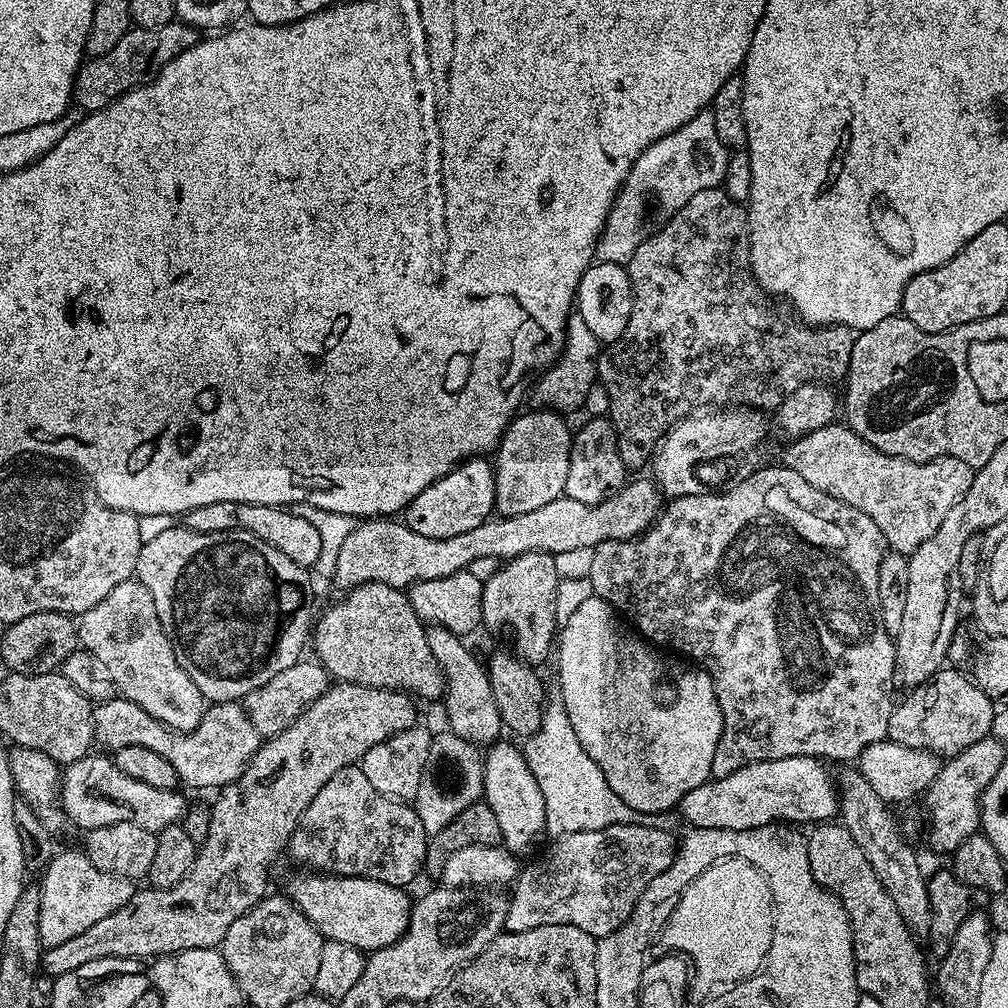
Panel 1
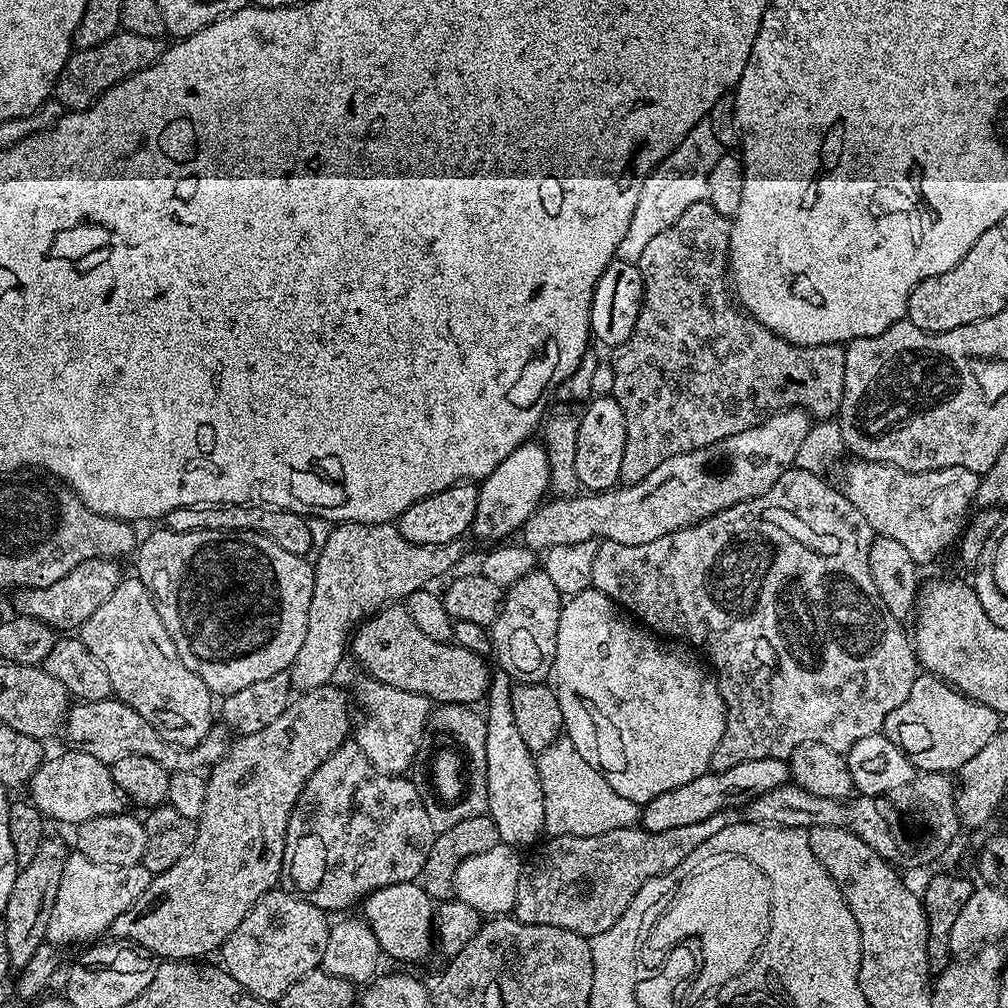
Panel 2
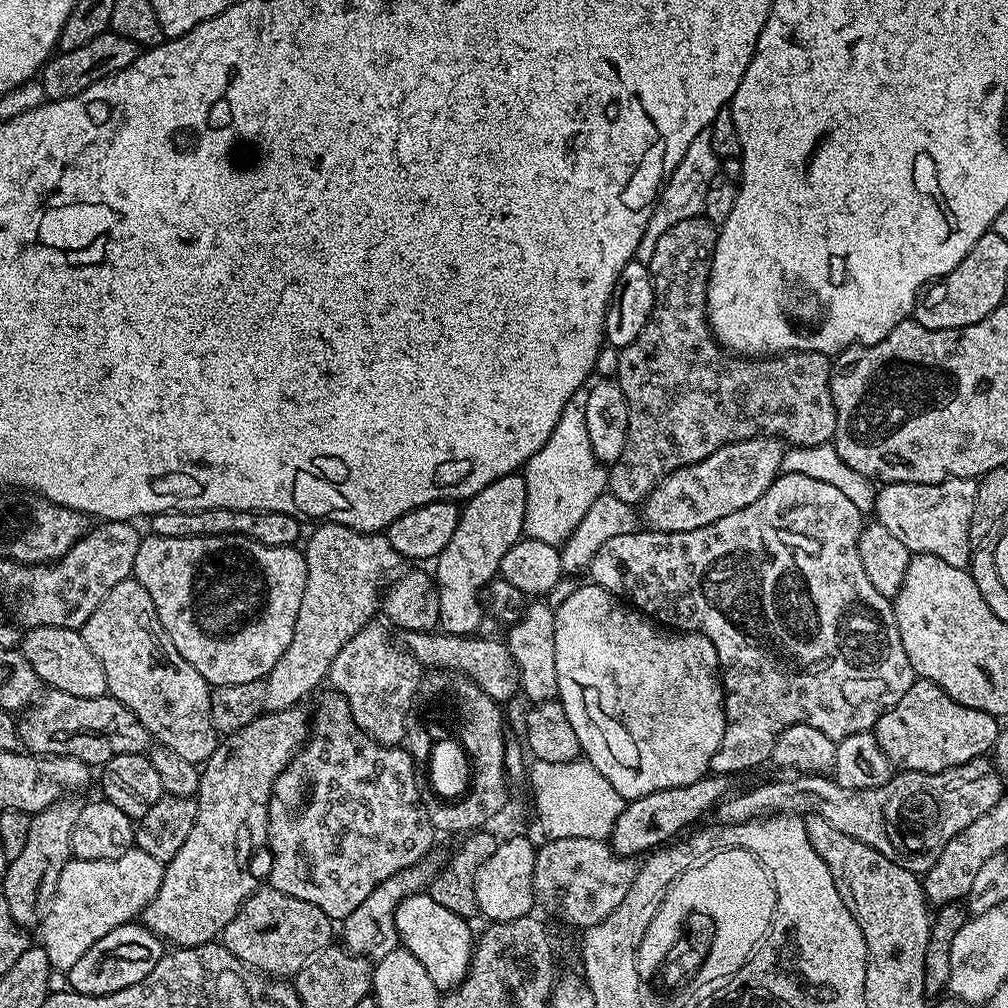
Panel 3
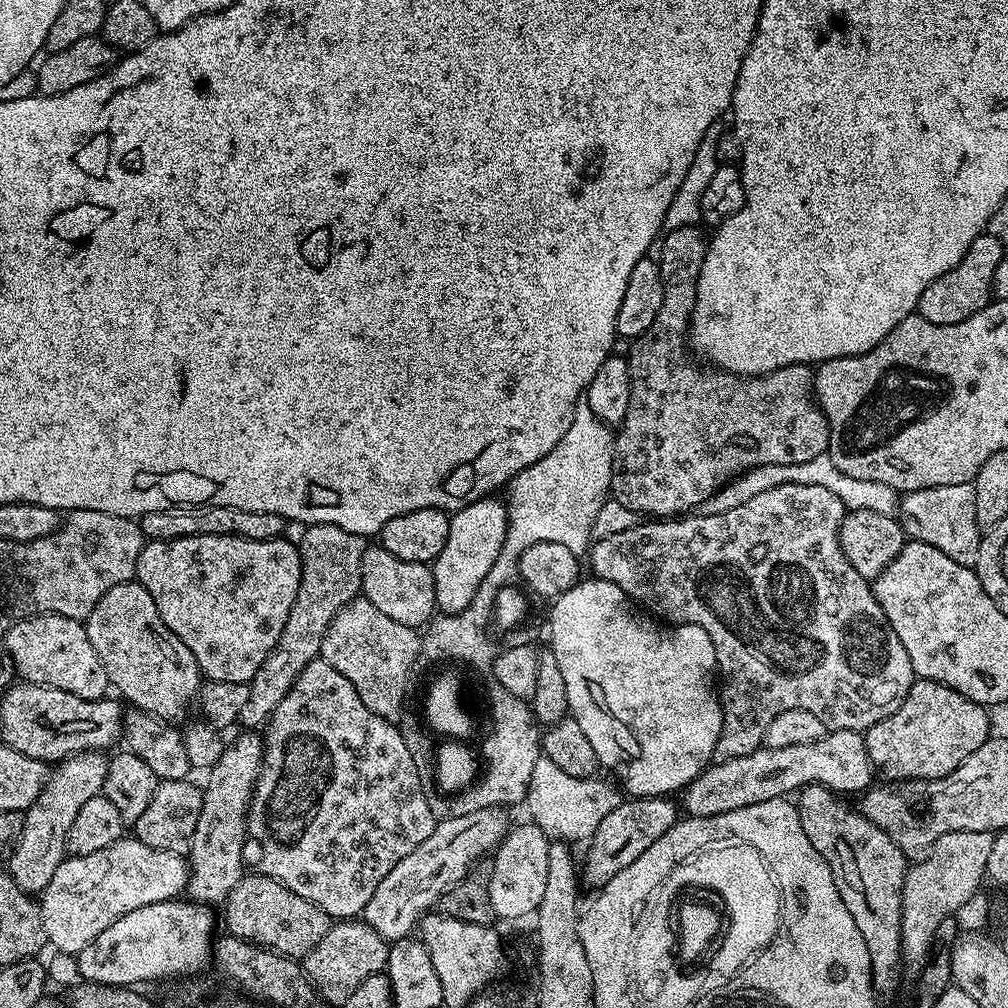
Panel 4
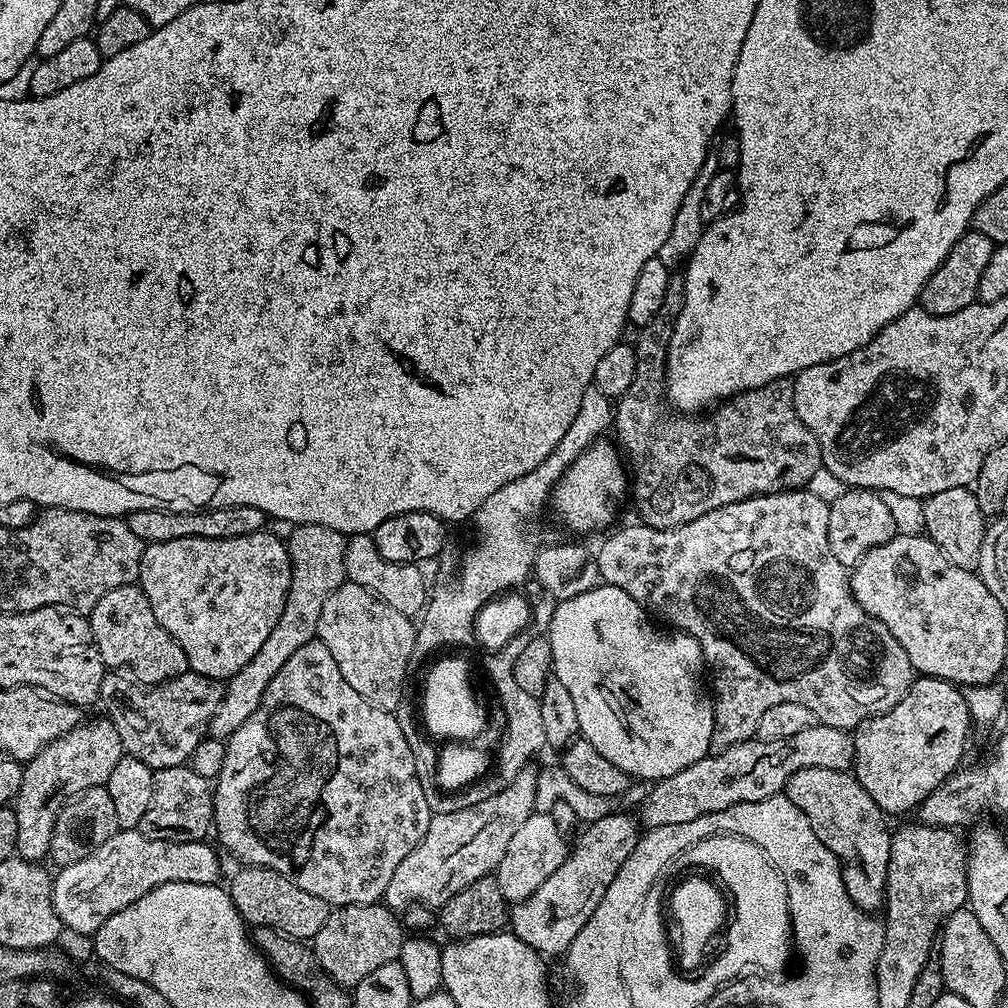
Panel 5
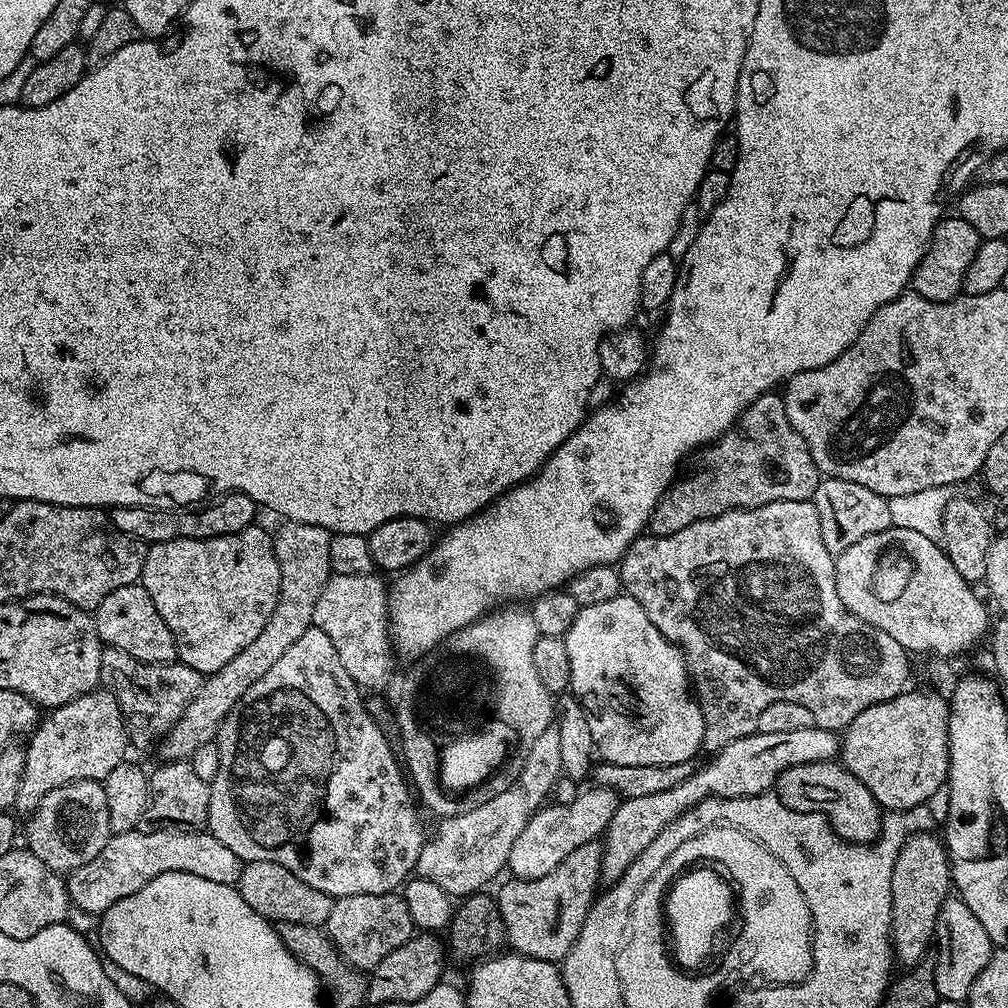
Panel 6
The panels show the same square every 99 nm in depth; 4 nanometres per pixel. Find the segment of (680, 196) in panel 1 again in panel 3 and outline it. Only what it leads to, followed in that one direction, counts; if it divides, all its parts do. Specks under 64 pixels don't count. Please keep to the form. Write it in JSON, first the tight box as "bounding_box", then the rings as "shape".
{"bounding_box":[636,131,718,264],"shape":[[[708,131],[698,134],[694,138],[694,142],[690,142],[690,150],[686,150],[686,154],[682,154],[682,162],[678,162],[678,166],[668,177],[658,197],[658,203],[655,205],[654,215],[646,234],[642,234],[642,242],[636,251],[636,259],[643,264],[648,264],[654,254],[654,246],[658,242],[658,238],[666,229],[674,226],[674,222],[686,222],[686,218],[694,218],[703,213],[706,190],[712,179],[716,177],[717,171],[718,157],[714,154],[714,146],[710,146],[710,134]]]}

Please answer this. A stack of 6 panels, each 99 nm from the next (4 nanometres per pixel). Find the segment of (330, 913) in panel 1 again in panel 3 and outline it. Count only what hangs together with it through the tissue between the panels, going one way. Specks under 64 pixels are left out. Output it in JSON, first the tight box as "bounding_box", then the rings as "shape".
{"bounding_box":[396,891,474,993],"shape":[[[427,891],[407,896],[396,908],[396,929],[400,935],[400,944],[422,962],[431,981],[441,993],[457,988],[468,972],[474,947],[474,932],[472,936],[472,928],[468,924],[471,923],[465,917],[434,902]]]}

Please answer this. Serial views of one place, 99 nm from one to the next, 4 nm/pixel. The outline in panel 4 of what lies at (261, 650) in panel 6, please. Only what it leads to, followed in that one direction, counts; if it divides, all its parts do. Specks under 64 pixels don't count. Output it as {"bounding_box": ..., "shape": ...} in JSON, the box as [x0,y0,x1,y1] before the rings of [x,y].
{"bounding_box":[239,524,366,730],"shape":[[[309,524],[303,532],[304,537],[298,540],[300,585],[294,606],[290,606],[290,618],[286,618],[286,626],[278,638],[276,648],[266,658],[266,662],[262,662],[248,684],[250,698],[239,718],[239,723],[248,730],[267,725],[282,698],[286,698],[294,686],[298,674],[302,674],[308,663],[321,655],[324,635],[338,610],[361,595],[360,567],[366,547],[365,537],[329,524]]]}

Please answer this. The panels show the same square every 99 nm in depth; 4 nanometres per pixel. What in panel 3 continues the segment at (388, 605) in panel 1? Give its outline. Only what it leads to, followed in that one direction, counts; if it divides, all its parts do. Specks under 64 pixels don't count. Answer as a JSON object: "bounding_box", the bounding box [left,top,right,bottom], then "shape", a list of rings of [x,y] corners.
{"bounding_box":[407,631,520,702],"shape":[[[439,631],[407,633],[407,651],[412,651],[411,659],[425,664],[428,670],[436,670],[439,664],[445,664],[445,669],[455,670],[459,675],[468,677],[472,683],[485,692],[491,700],[505,702],[512,695],[520,692],[520,671],[505,643],[500,640],[495,644],[480,634],[471,636],[449,636]]]}

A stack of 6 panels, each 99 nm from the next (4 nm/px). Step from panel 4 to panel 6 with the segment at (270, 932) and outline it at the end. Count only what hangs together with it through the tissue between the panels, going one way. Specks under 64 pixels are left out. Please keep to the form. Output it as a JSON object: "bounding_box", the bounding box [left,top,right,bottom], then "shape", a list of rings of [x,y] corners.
{"bounding_box":[235,861,333,925],"shape":[[[247,861],[240,869],[240,877],[235,885],[246,898],[246,903],[258,914],[262,914],[267,920],[277,925],[286,922],[298,922],[299,924],[327,925],[332,909],[333,897],[322,894],[322,890],[314,890],[314,886],[306,886],[302,878],[290,874],[286,866],[278,866],[278,862],[254,862]]]}

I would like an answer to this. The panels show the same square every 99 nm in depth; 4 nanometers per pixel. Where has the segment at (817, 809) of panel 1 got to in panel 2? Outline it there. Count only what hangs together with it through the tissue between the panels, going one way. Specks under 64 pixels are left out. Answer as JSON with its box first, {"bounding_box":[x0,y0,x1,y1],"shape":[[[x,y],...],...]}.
{"bounding_box":[642,758,789,832],"shape":[[[774,758],[743,760],[738,762],[738,766],[730,766],[730,770],[721,772],[709,770],[694,778],[694,782],[686,782],[686,786],[678,786],[674,790],[666,790],[666,794],[658,794],[658,798],[643,805],[642,826],[647,832],[674,830],[674,826],[690,826],[694,822],[702,822],[702,818],[725,812],[728,808],[740,808],[749,804],[754,798],[789,783],[789,780],[787,763]]]}

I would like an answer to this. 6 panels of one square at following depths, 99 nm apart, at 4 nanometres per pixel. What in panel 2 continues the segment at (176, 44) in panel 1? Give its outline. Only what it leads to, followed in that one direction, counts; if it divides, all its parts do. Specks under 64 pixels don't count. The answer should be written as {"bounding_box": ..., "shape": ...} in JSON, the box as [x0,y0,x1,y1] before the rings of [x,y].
{"bounding_box":[54,30,161,112],"shape":[[[123,30],[115,32],[113,36],[106,38],[106,42],[102,42],[102,46],[90,46],[73,51],[72,55],[68,57],[68,61],[62,66],[62,74],[58,74],[56,79],[54,99],[67,111],[81,112],[86,110],[107,88],[113,88],[118,82],[138,74],[138,70],[146,70],[146,66],[150,66],[160,57],[161,51],[160,40],[142,38],[142,34],[130,34]]]}

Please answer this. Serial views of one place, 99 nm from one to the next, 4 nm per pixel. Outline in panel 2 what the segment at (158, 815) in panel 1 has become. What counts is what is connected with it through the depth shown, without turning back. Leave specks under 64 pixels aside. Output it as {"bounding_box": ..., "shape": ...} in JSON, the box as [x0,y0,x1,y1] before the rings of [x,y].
{"bounding_box":[26,751,126,826],"shape":[[[67,751],[61,756],[54,757],[53,760],[52,757],[45,759],[26,785],[30,803],[40,811],[40,815],[49,821],[61,820],[64,824],[79,826],[90,818],[125,811],[126,798],[114,782],[111,767],[91,756],[89,752]]]}

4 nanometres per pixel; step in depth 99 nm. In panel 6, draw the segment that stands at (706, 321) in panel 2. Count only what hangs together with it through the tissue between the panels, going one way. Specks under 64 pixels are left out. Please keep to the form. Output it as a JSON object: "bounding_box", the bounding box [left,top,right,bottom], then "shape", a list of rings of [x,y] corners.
{"bounding_box":[646,391,822,535],"shape":[[[775,391],[759,396],[715,444],[707,445],[695,456],[682,475],[664,491],[664,497],[648,519],[646,528],[651,535],[678,534],[678,530],[686,530],[694,522],[735,508],[757,508],[783,500],[811,500],[822,479],[820,467],[814,462],[802,434],[786,418],[783,395]]]}

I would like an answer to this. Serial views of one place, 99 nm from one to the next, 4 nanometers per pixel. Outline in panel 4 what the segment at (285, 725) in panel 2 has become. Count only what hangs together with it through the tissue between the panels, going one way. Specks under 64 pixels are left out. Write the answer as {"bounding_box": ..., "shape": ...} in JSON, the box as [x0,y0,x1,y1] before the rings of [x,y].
{"bounding_box":[186,731,264,906],"shape":[[[241,731],[241,736],[224,749],[222,758],[207,773],[208,781],[203,781],[202,814],[198,814],[198,826],[194,826],[194,838],[186,853],[188,861],[187,899],[205,906],[220,906],[228,899],[230,890],[238,886],[241,876],[245,875],[244,840],[248,836],[248,806],[252,803],[252,791],[264,761],[264,741],[255,731]]]}

